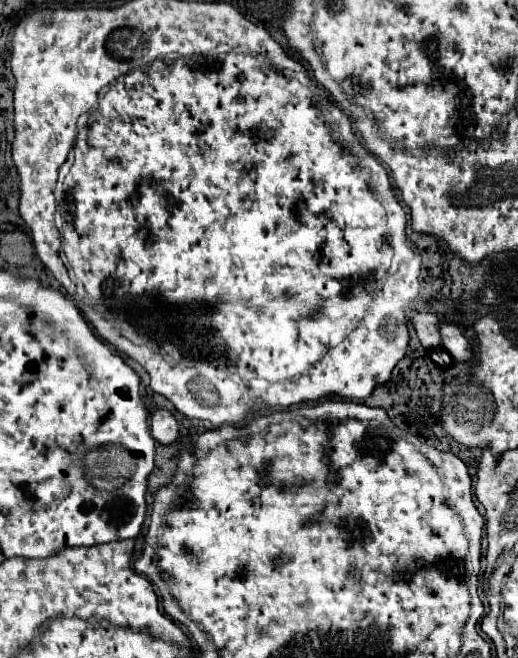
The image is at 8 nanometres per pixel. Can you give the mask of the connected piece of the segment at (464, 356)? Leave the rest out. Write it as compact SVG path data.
M442 324L442 342L444 350L456 360L456 362L470 362L472 360L472 348L464 334L454 324Z

